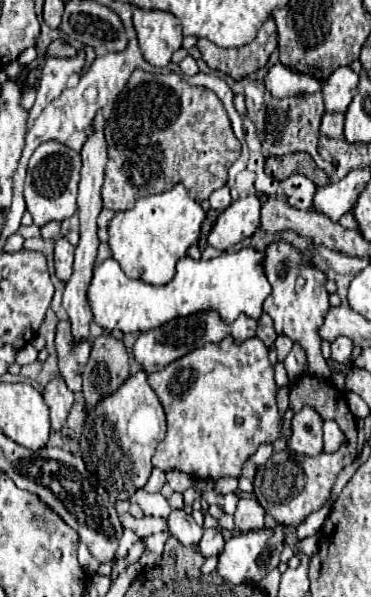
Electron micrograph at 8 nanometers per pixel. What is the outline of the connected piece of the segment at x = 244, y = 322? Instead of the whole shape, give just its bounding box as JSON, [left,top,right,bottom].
[134,311,258,373]

